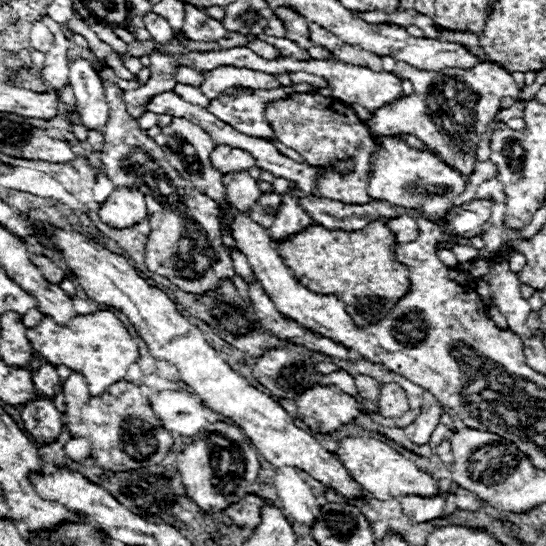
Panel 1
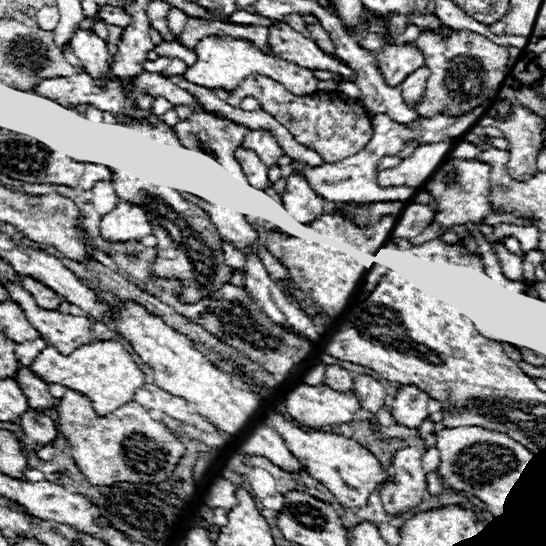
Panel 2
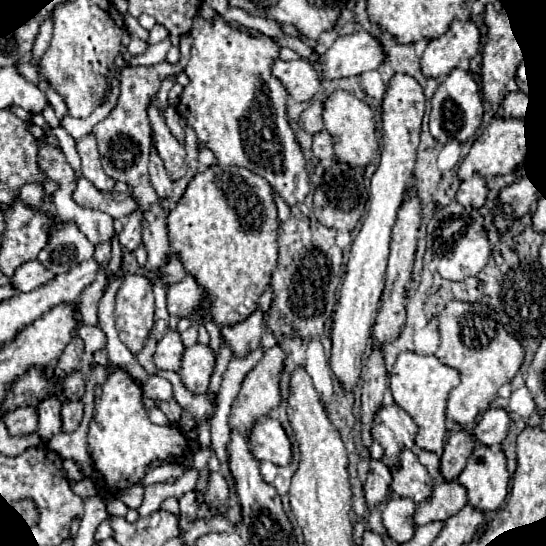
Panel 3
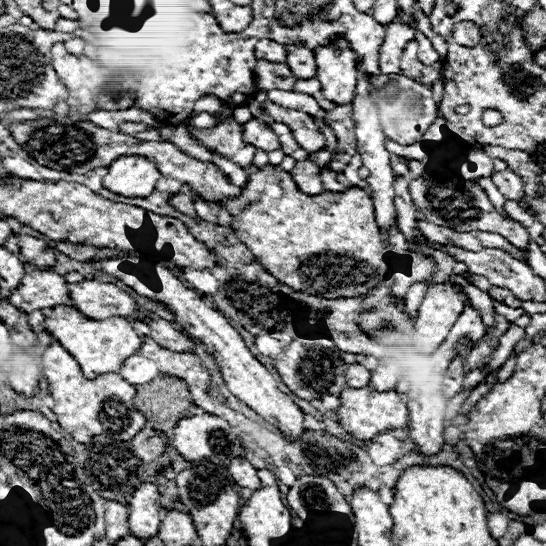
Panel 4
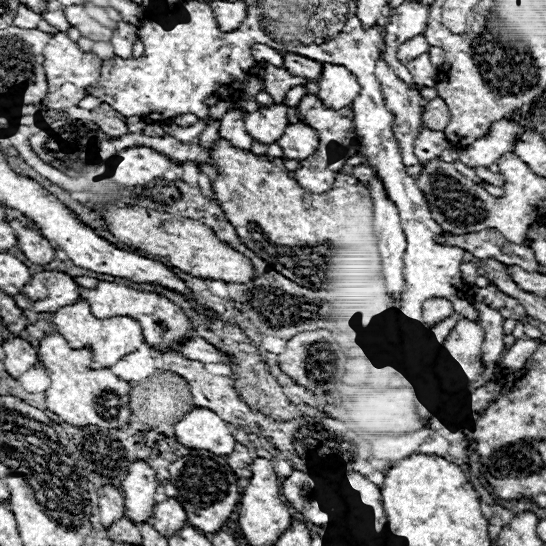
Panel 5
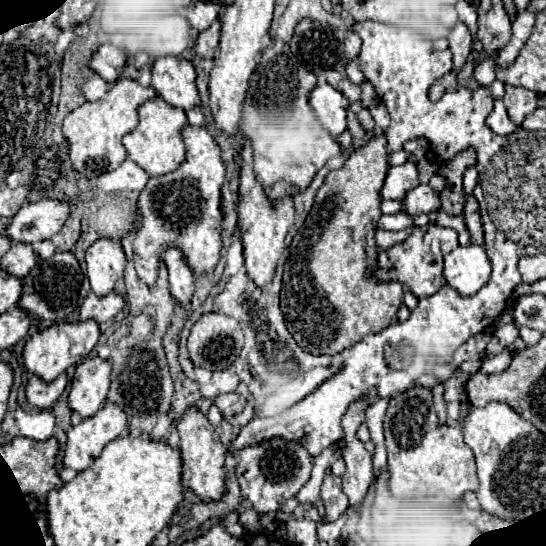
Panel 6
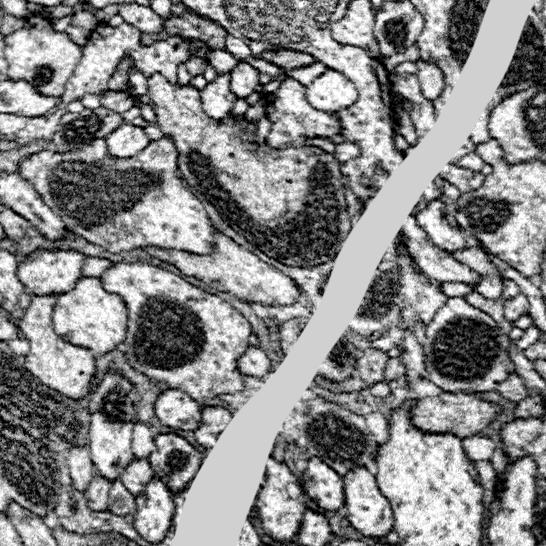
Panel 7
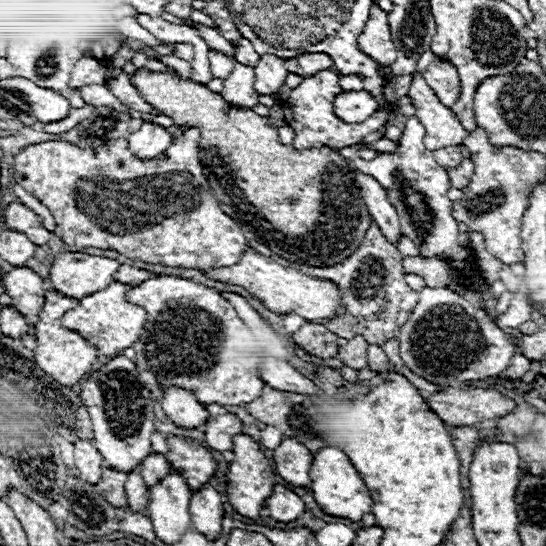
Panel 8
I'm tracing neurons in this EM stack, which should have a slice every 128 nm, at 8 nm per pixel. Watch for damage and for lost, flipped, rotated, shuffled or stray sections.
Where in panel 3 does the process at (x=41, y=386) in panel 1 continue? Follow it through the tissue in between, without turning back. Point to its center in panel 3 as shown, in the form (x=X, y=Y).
(x=454, y=458)

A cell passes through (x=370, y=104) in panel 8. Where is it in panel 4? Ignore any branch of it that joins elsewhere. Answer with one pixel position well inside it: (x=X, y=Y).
(x=337, y=73)

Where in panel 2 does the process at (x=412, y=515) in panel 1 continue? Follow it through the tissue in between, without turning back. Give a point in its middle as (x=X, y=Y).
(x=407, y=488)

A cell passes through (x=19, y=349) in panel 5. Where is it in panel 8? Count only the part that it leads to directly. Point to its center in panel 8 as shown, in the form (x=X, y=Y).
(x=12, y=322)

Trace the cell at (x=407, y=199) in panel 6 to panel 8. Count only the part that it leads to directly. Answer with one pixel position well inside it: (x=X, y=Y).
(x=270, y=73)

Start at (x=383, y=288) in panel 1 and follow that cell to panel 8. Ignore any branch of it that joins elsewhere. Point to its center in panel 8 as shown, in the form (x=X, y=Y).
(x=311, y=197)

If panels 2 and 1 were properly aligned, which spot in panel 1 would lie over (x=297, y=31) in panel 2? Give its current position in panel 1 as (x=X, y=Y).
(x=275, y=41)

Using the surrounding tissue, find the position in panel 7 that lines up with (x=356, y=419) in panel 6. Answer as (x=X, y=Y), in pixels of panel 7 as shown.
(x=454, y=260)

